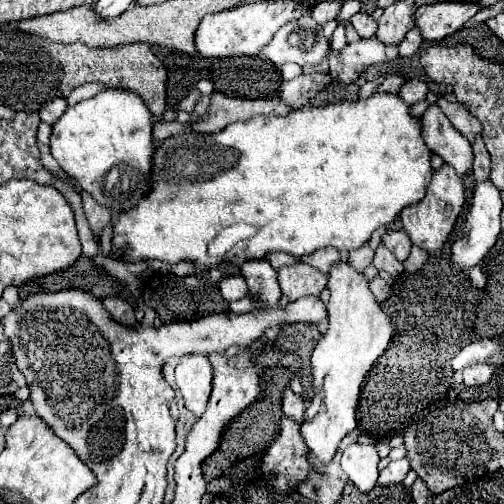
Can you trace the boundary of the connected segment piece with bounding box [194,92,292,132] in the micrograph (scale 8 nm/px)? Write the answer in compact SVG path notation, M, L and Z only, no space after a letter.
M220 92L212 94L210 106L206 116L200 118L200 122L194 124L196 132L220 132L232 122L244 122L252 116L276 112L280 116L286 116L292 108L284 104L280 98L258 98L258 100L246 100L246 98L232 98L224 96Z

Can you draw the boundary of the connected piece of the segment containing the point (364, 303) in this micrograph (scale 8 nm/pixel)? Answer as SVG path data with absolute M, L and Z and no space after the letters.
M346 260L332 266L328 290L330 324L310 356L314 398L306 408L302 426L302 436L308 450L322 464L332 462L342 438L356 428L356 404L360 386L376 358L388 348L392 336L390 318L382 312L380 304L376 304L372 292L368 290L368 280L364 278L364 274L350 268Z

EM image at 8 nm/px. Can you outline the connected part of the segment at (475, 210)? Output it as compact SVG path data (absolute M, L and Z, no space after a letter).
M488 180L482 184L476 184L474 188L474 196L472 196L472 204L468 214L464 216L464 226L466 226L466 234L462 238L458 238L452 244L452 268L458 272L470 270L472 266L476 266L494 246L498 234L500 234L500 210L502 210L502 200L500 200L500 190Z

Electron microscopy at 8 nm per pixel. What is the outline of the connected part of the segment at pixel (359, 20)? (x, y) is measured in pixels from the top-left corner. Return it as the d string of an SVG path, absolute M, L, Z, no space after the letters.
M362 12L354 14L354 16L348 20L348 24L354 26L354 30L358 32L360 38L372 38L374 32L376 32L376 22L374 22L368 14L362 14Z

